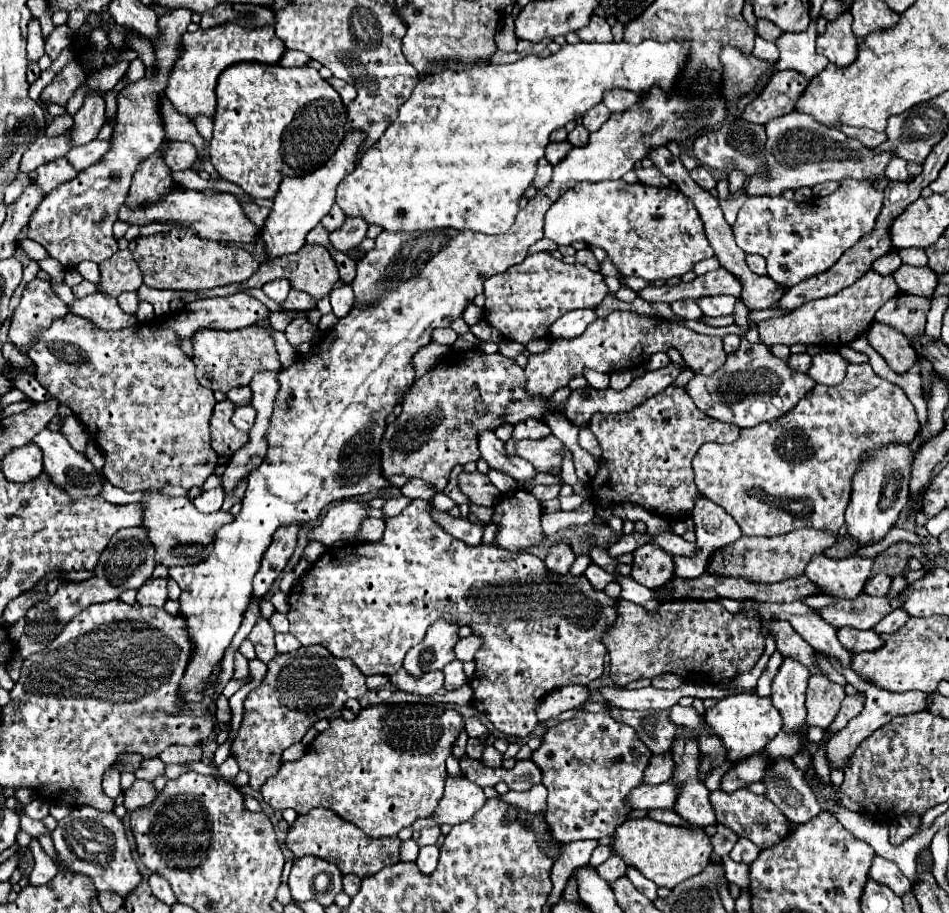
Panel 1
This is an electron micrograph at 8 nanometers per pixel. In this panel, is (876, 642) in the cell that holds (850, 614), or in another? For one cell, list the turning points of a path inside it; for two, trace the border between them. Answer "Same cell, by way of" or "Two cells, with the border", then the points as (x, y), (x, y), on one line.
Two cells, with the border (837, 630), (843, 629), (844, 627), (851, 627), (854, 629), (861, 630), (873, 630)

